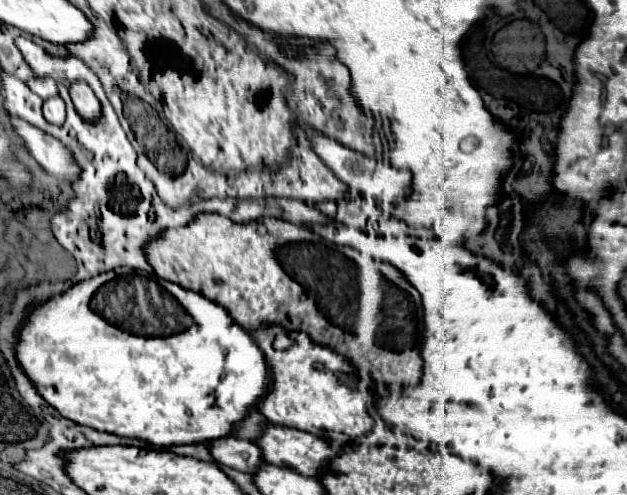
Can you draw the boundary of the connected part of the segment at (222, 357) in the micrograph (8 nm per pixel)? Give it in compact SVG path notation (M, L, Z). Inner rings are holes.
M104 273L96 279L74 285L64 295L56 295L54 299L36 305L30 317L24 321L18 333L20 341L16 345L16 355L26 375L36 383L36 389L40 389L40 395L52 407L56 407L60 415L72 419L74 423L120 437L136 437L152 443L154 447L212 443L216 439L234 435L236 425L246 419L248 409L258 405L270 387L264 353L260 351L252 335L246 333L238 323L234 323L224 307L204 299L200 293L182 289L176 283L152 279L152 285L156 285L156 289L150 291L150 279L144 279L144 299L144 293L136 291L138 283L144 285L142 277L132 275L132 291L130 285L124 285L120 281L118 273L110 283L108 277L110 275Z

